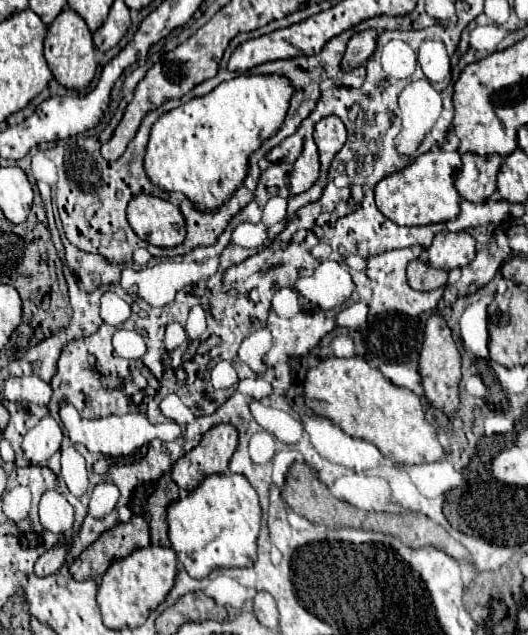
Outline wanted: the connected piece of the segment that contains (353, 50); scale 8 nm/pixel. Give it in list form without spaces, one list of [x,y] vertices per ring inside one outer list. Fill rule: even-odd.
[[[374,28],[370,30],[364,30],[364,32],[358,32],[350,38],[348,42],[348,48],[346,48],[346,54],[342,58],[342,66],[346,70],[350,68],[356,68],[356,66],[362,66],[376,50],[376,44],[378,44],[378,32]]]

